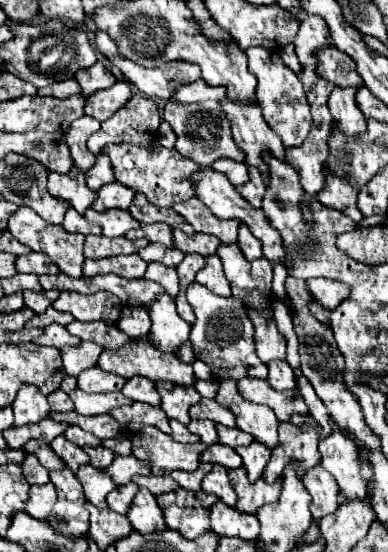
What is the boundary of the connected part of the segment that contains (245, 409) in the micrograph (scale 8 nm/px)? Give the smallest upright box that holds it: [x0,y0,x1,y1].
[217,381,279,449]

